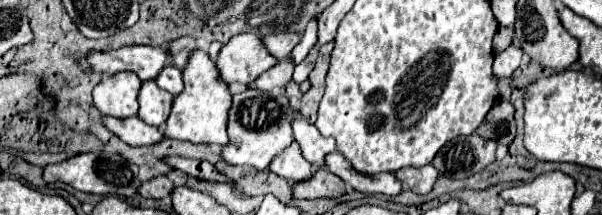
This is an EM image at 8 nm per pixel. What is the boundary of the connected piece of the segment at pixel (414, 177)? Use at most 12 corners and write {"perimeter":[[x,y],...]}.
{"perimeter":[[432,165],[400,169],[396,177],[414,193],[430,193],[438,179]]}

